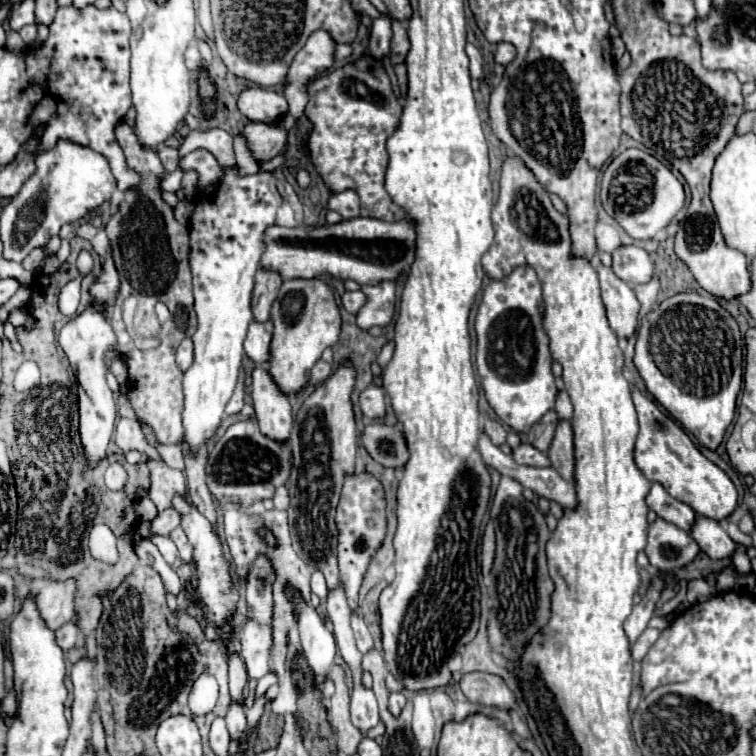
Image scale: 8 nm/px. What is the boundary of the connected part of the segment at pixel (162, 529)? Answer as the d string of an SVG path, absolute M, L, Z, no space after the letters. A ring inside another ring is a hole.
M168 508L160 512L158 518L152 522L152 530L162 536L168 536L176 526L180 526L180 520L182 520L182 514L176 508Z

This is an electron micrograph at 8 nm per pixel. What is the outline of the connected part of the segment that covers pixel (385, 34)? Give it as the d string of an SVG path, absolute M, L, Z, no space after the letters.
M382 14L372 22L372 32L370 32L370 56L382 58L390 50L390 38L392 38L392 18L388 14Z

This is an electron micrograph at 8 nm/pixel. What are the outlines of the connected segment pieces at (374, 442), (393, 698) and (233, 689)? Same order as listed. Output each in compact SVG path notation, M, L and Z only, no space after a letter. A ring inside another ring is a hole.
M372 422L364 428L360 436L368 454L382 466L404 466L408 460L408 448L398 426L386 426L382 422Z
M392 692L390 698L388 698L388 710L390 710L390 714L398 716L404 706L406 706L406 696L402 692Z
M228 652L228 668L230 668L230 696L244 704L242 690L246 686L248 676L246 676L246 668L242 666L242 660L240 660L238 654Z

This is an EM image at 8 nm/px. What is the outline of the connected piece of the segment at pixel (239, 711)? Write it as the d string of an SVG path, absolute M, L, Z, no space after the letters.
M230 702L228 712L226 712L226 726L228 726L228 732L230 732L232 738L238 738L240 742L246 738L244 736L244 730L246 730L246 714L244 714L242 704Z

